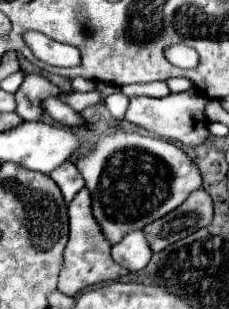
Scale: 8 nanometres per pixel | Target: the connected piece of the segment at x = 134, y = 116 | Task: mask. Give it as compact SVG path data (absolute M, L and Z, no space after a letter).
M198 89L184 91L184 93L170 93L168 97L162 99L152 99L152 97L132 97L130 107L126 113L126 121L162 137L174 143L182 143L186 147L198 147L208 141L210 131L208 131L208 119L204 115L208 97L202 97Z

